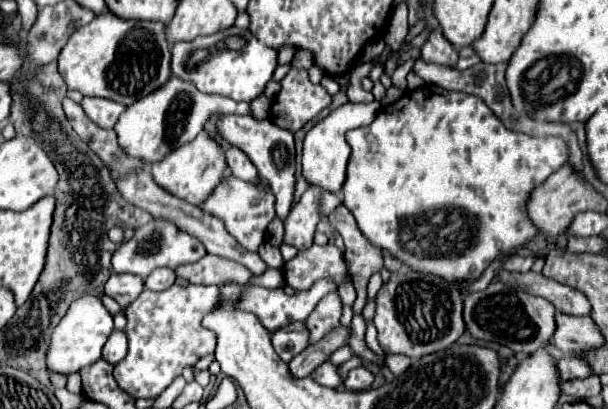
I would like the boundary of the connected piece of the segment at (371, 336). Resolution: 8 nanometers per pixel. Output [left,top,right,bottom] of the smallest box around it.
[366,323,386,358]

